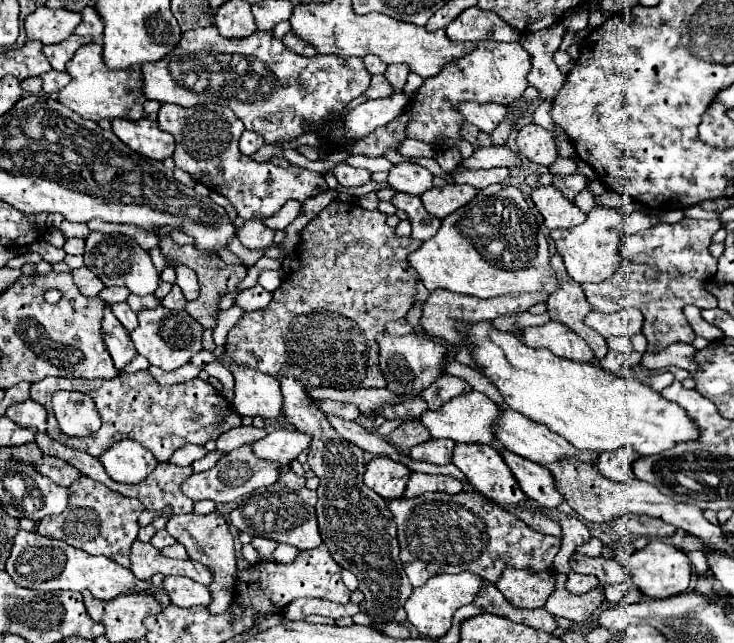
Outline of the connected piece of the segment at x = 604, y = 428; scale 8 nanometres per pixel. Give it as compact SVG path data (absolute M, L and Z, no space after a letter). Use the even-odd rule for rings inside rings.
M491 322L459 324L459 330L465 332L465 342L475 346L471 356L499 388L505 406L545 424L577 450L601 454L627 446L637 456L653 456L675 444L699 438L697 424L679 404L665 400L659 392L635 378L615 376L589 362L573 362L557 358L547 350L527 348L521 338L495 330Z

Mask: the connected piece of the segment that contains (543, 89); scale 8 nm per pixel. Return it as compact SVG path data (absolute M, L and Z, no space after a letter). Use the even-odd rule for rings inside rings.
M555 22L545 30L523 34L519 40L519 44L531 56L531 70L527 74L527 82L541 92L541 98L555 98L559 94L559 88L563 86L565 76L553 62L553 54L559 50L566 30L563 22Z

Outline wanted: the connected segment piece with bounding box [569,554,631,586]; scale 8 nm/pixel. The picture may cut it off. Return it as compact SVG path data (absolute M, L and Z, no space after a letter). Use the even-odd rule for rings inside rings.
M573 554L569 564L575 572L587 572L587 574L597 576L601 584L617 586L617 584L631 582L629 572L617 560L603 560L601 556L589 558L589 556L581 556L581 554Z

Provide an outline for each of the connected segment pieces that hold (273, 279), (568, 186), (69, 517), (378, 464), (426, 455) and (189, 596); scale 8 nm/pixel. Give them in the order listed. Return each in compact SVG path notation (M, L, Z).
M263 270L263 272L259 274L257 282L259 282L265 290L273 293L279 288L281 280L283 280L283 270Z
M553 174L553 182L551 182L565 198L573 200L587 184L587 180L579 174Z
M79 476L69 486L71 492L71 504L67 506L67 512L61 512L59 516L43 518L37 526L37 532L47 538L57 538L67 542L73 548L81 548L89 554L103 554L111 558L113 562L129 568L129 548L137 538L139 524L137 518L145 510L141 500L125 498L113 490L109 490L105 484L95 482L87 476Z
M375 456L371 462L367 462L363 480L379 496L383 496L385 500L393 500L403 496L409 476L411 470L403 468L399 462L387 460L385 456Z
M431 438L431 440L411 448L409 456L413 460L423 460L423 462L431 462L431 464L449 464L453 446L455 446L453 440L435 440L435 438Z
M165 576L163 578L163 590L169 594L171 604L179 608L191 608L191 606L207 606L211 602L209 588L203 584L193 582L191 578L183 576Z

